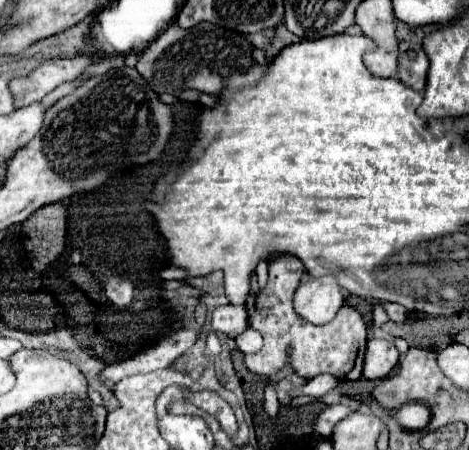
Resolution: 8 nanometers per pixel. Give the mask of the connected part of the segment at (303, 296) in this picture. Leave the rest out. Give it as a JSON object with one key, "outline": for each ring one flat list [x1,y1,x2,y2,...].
{"outline":[[333,275,319,279,307,279,301,283,293,297,297,315,313,325,329,323,343,305,343,289,337,285]]}

